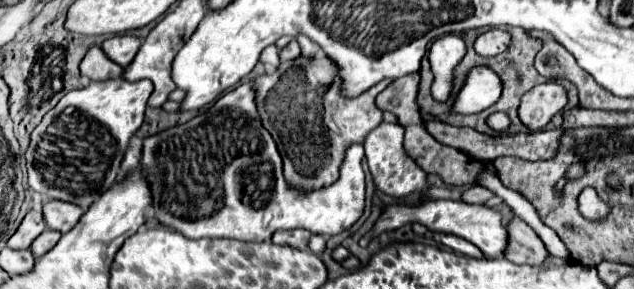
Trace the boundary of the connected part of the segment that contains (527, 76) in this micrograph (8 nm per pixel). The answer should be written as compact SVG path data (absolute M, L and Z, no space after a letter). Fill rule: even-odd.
M513 27L513 39L511 39L511 45L507 47L507 51L503 51L503 53L491 57L491 59L485 59L485 57L481 57L481 55L477 55L475 49L473 49L473 41L475 41L475 37L477 37L481 31L483 31L483 29L461 33L463 41L467 43L467 55L465 55L465 59L461 61L461 65L457 65L457 69L455 69L455 81L457 81L457 83L463 83L463 79L465 79L467 73L469 73L469 69L473 69L473 67L477 67L477 65L487 65L489 69L493 69L493 71L499 75L501 83L503 83L503 95L501 95L501 99L499 99L497 105L495 105L497 111L503 111L503 113L507 113L507 115L511 117L511 127L509 127L509 131L513 131L513 133L515 133L515 131L527 131L527 127L525 127L525 125L521 123L521 119L517 117L517 109L519 109L519 103L521 103L523 93L541 83L541 75L539 75L539 73L535 71L535 67L533 67L533 57L535 57L535 53L539 51L541 41L531 39L529 35L525 35L523 29Z

